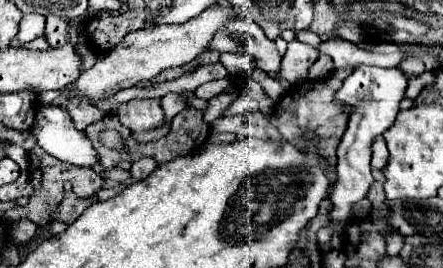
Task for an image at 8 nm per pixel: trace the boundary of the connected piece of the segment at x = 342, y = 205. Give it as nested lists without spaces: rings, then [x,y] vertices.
[[[357,66],[355,72],[343,82],[341,90],[337,92],[337,96],[353,106],[353,114],[349,118],[349,126],[347,132],[341,138],[341,144],[337,146],[337,186],[331,192],[331,202],[333,202],[333,210],[331,210],[331,224],[327,228],[321,228],[317,232],[317,242],[319,246],[329,244],[329,238],[333,236],[335,228],[343,228],[345,220],[351,214],[351,208],[355,202],[359,202],[361,198],[365,198],[369,186],[373,184],[373,174],[369,168],[371,162],[371,144],[377,136],[381,136],[387,128],[393,126],[395,116],[399,112],[399,102],[403,100],[407,88],[407,76],[403,70],[399,68],[379,68],[379,66]]]

